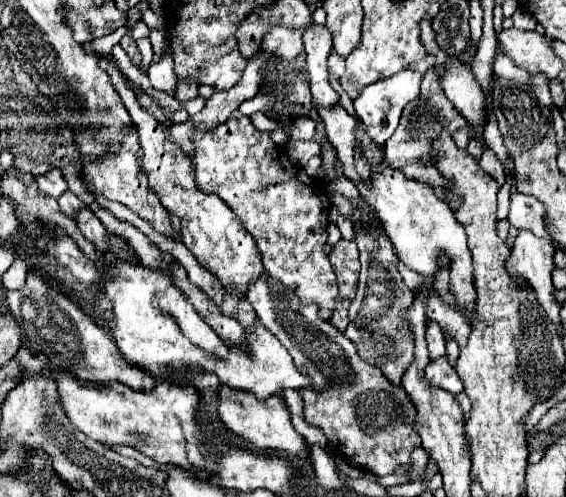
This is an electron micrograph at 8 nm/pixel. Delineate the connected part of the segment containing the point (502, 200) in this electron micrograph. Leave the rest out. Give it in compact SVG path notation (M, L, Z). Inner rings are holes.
M506 177L505 184L499 190L497 195L497 218L502 220L507 218L510 208L510 188L512 184L512 178Z

